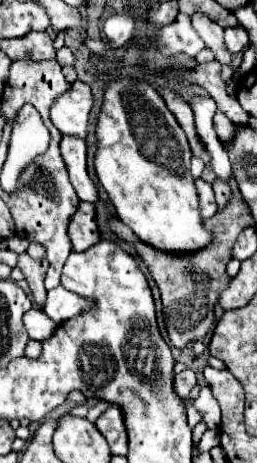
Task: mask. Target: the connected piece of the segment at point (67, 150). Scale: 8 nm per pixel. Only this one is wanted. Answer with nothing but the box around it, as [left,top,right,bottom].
[61,136,99,202]

